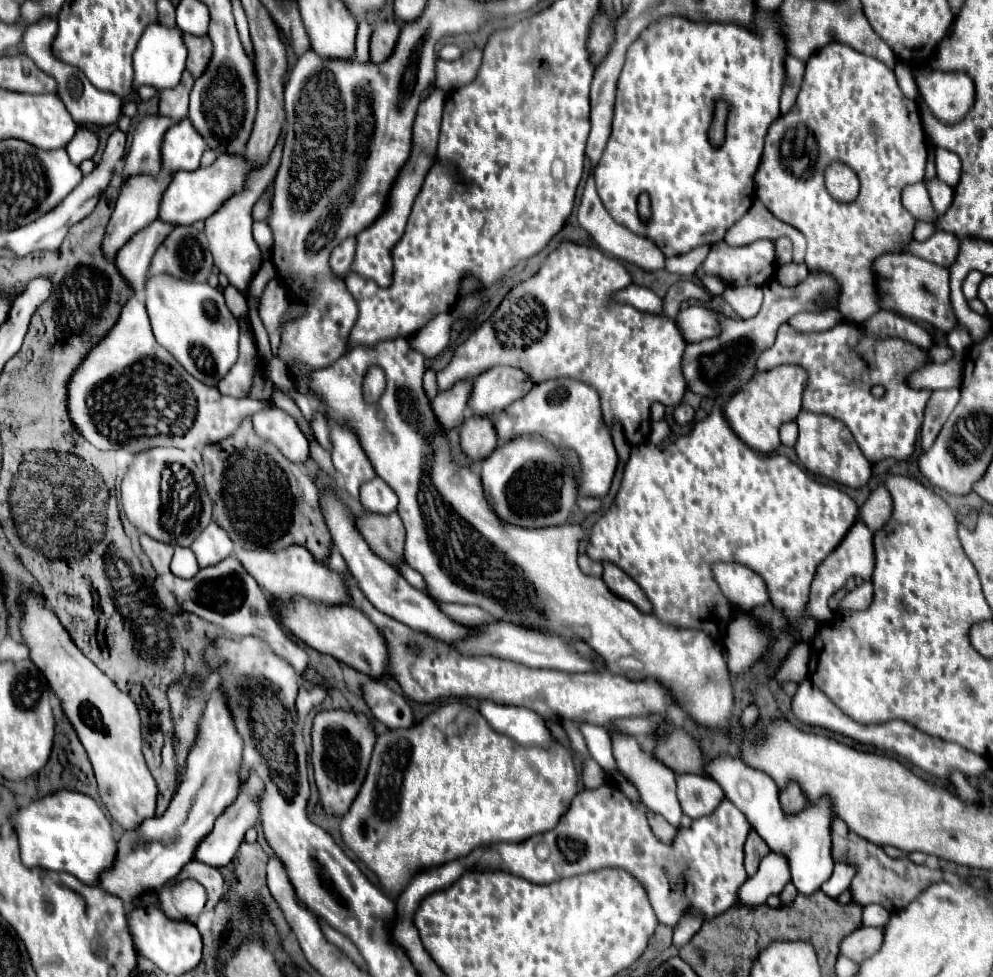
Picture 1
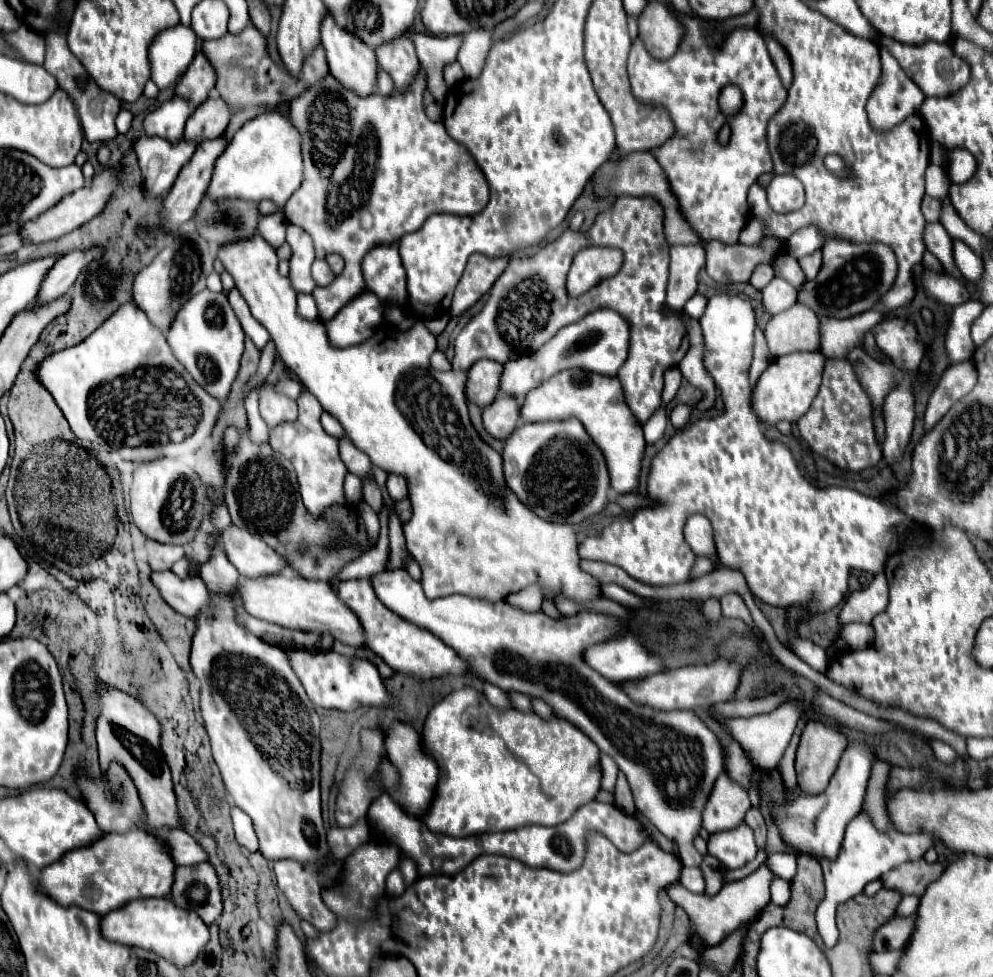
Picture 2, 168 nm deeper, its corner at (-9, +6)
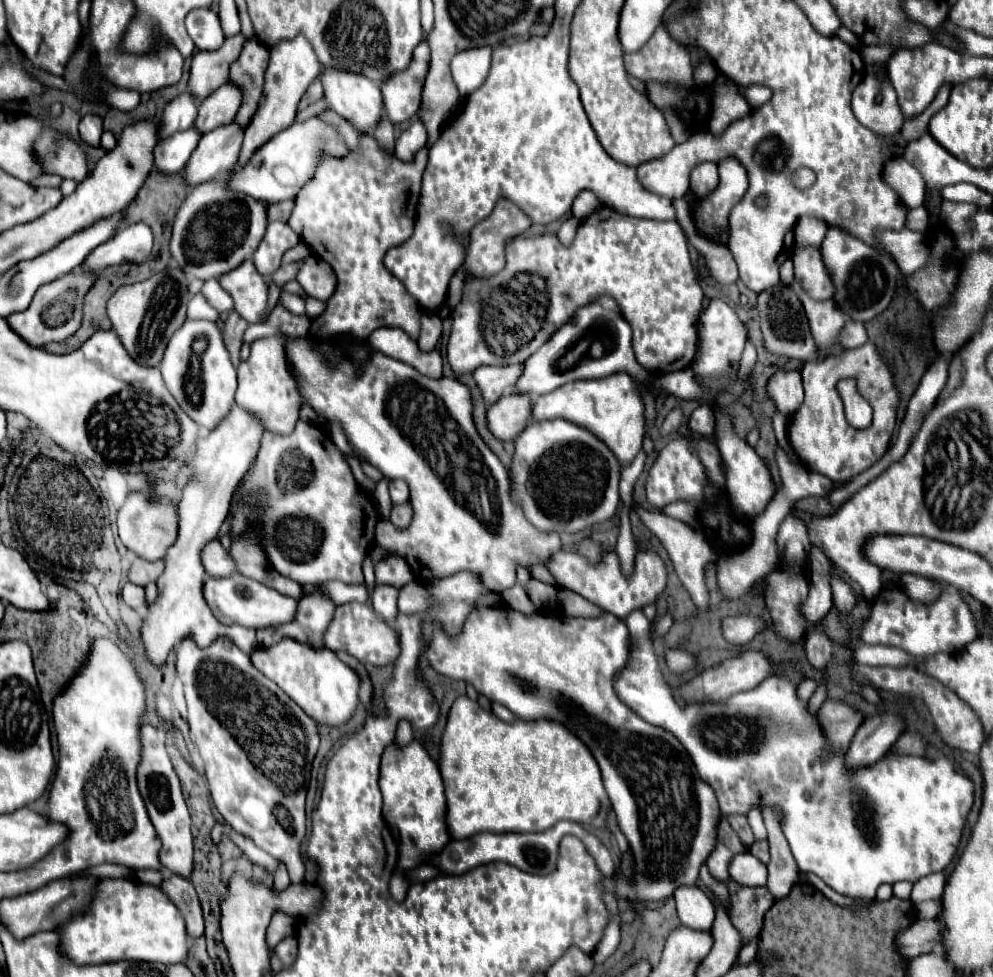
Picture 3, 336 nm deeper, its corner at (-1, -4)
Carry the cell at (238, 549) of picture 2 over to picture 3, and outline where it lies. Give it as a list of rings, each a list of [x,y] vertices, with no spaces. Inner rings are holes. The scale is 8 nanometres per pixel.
[[[213,540],[209,542],[209,546],[205,546],[203,566],[213,578],[229,578],[237,574],[237,562],[231,558],[231,554],[223,548],[219,540]]]

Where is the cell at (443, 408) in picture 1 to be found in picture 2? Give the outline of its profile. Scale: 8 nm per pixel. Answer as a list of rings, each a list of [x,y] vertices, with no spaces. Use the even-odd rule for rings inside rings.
[[[479,360],[469,368],[469,382],[467,382],[467,398],[481,408],[489,406],[497,392],[499,392],[499,380],[501,380],[503,364],[497,364],[495,360]]]

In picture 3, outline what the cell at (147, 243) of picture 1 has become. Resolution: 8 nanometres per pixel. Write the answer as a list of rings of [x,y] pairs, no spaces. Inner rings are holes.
[[[235,124],[217,128],[201,136],[199,146],[191,154],[183,178],[187,186],[197,186],[217,178],[225,178],[235,168],[243,142],[243,128]]]

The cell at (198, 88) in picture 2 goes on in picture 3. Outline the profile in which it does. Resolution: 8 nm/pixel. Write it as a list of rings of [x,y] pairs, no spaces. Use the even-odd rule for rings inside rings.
[[[237,34],[237,36],[225,38],[225,42],[219,50],[197,52],[193,56],[187,88],[195,100],[201,102],[209,94],[213,94],[219,86],[225,84],[225,78],[229,78],[229,64],[241,52],[243,42],[245,42],[245,36]]]

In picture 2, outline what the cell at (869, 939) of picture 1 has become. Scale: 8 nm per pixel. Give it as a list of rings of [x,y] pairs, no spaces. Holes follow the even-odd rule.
[[[911,914],[911,916],[895,916],[885,926],[881,926],[877,930],[877,934],[875,934],[875,940],[873,940],[875,952],[905,948],[909,944],[907,942],[909,936],[913,936],[915,920],[917,920],[915,914]]]

